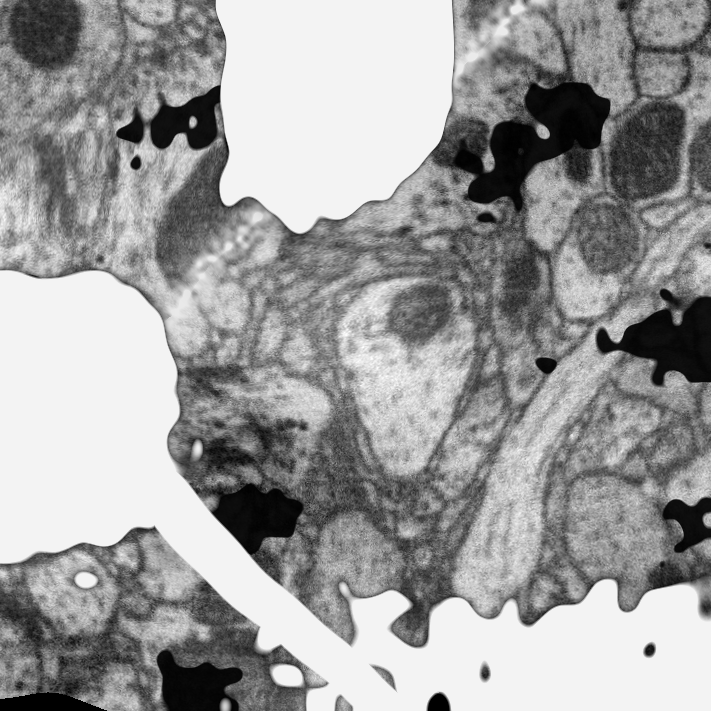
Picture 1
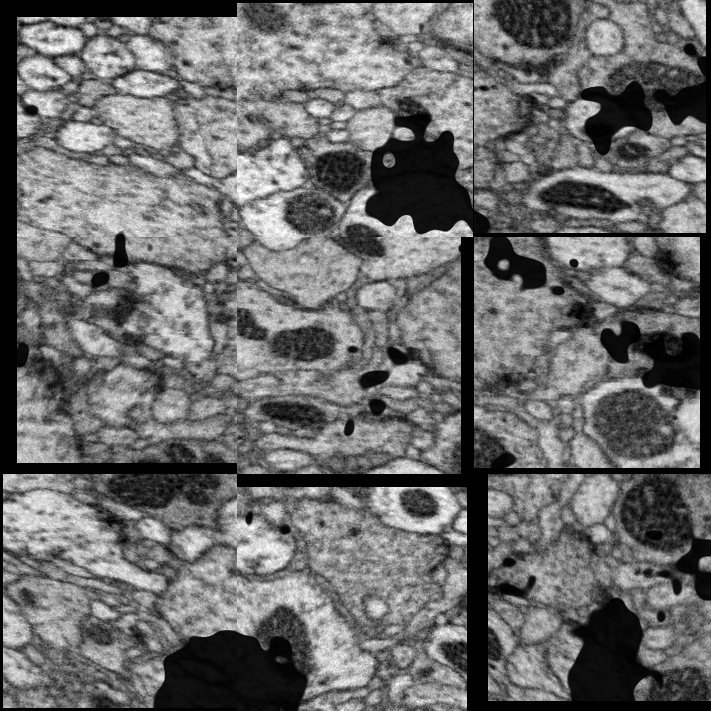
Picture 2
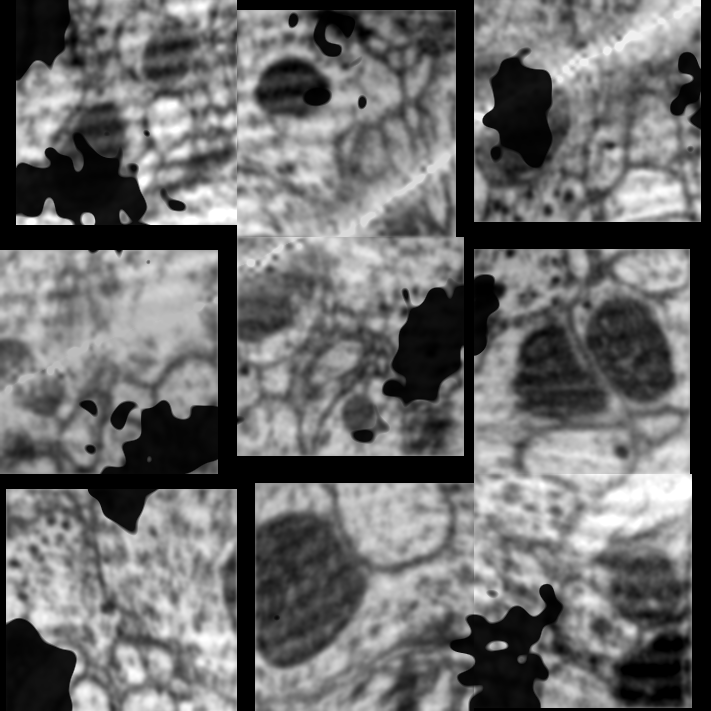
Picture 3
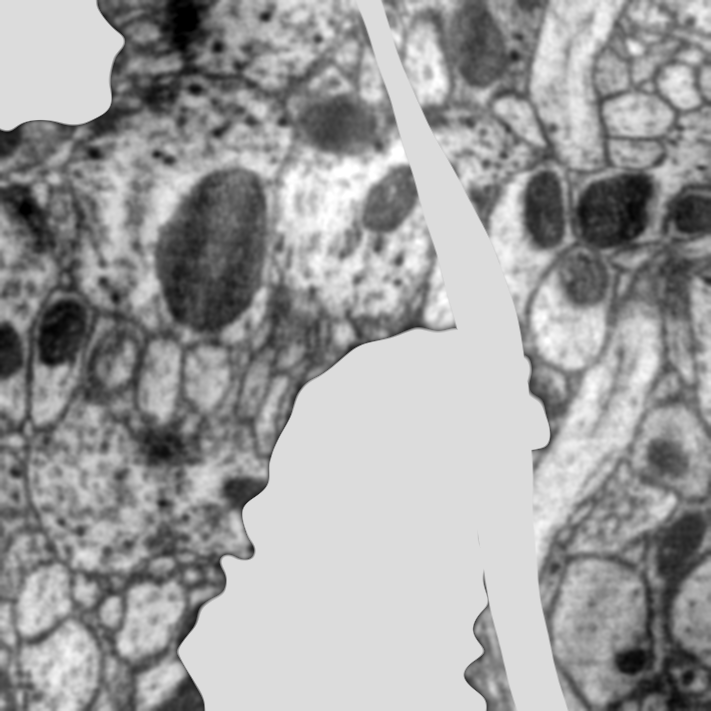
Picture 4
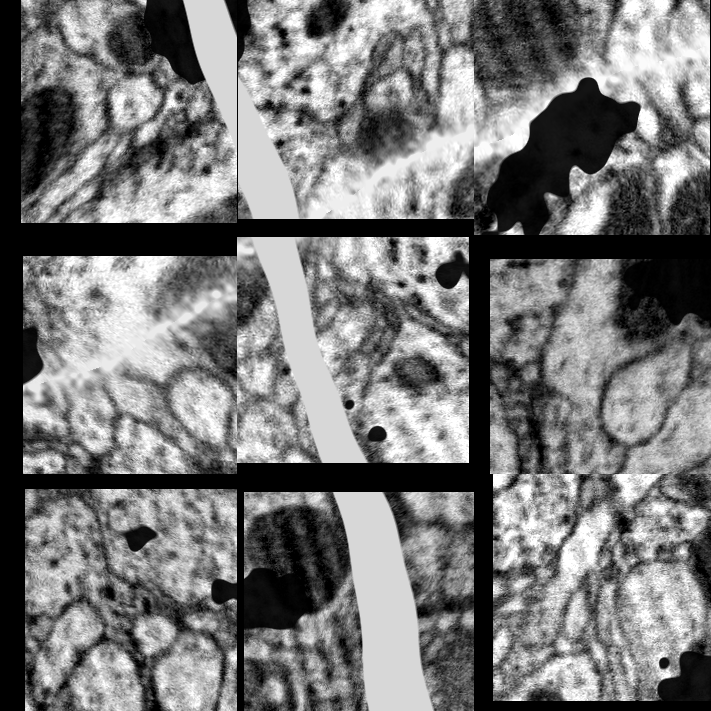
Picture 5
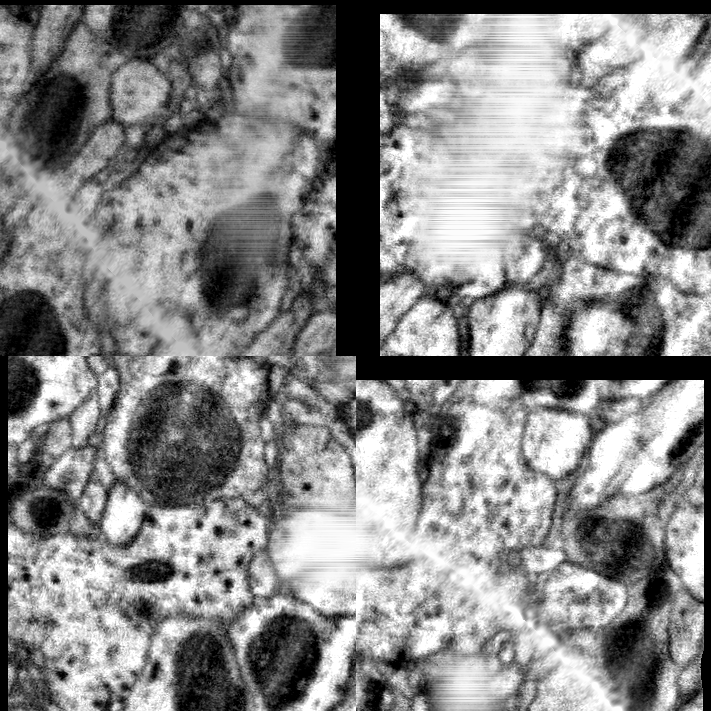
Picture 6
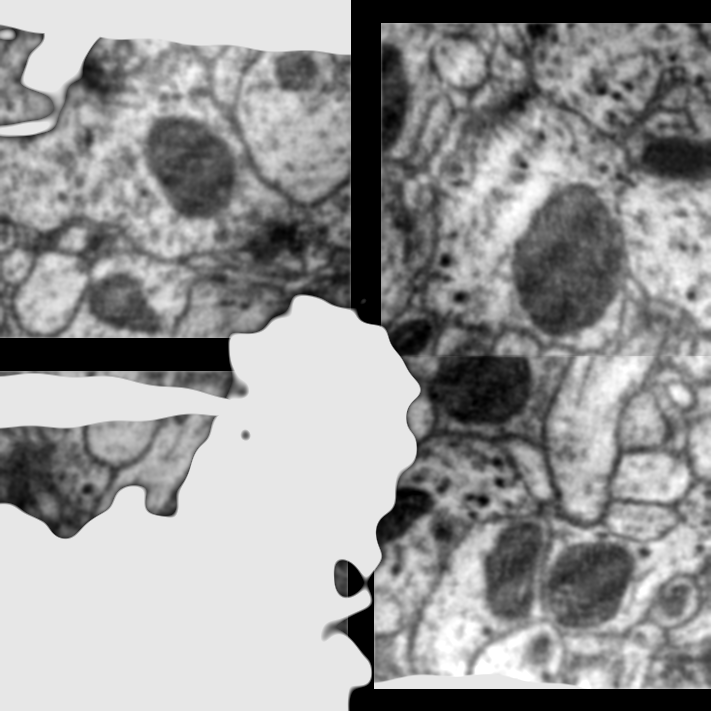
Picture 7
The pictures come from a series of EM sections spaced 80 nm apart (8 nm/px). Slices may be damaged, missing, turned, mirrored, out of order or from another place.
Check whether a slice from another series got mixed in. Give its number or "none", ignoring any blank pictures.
2

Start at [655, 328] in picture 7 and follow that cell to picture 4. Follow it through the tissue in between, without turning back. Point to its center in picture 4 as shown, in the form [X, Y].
[255, 385]

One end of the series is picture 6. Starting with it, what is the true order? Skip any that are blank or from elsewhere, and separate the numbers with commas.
6, 3, 5, 7, 4, 1

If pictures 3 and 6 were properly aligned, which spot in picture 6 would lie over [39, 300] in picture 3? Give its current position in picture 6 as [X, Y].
[63, 256]

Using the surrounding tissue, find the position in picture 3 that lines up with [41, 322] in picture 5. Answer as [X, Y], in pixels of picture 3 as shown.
[83, 317]

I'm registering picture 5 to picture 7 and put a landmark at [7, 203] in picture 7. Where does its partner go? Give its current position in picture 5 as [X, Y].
[140, 575]

